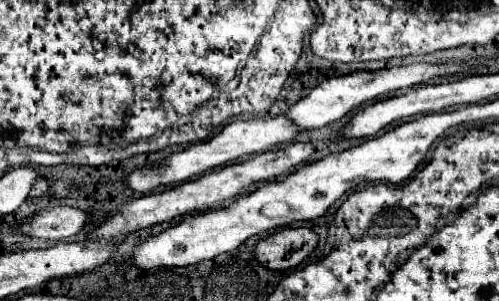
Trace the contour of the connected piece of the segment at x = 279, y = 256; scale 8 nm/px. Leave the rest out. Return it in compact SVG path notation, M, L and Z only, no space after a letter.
M286 228L256 244L254 256L270 270L300 266L318 246L318 234L310 228Z

